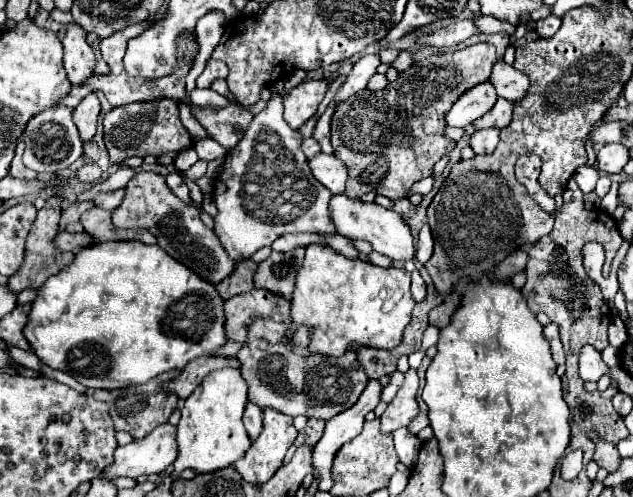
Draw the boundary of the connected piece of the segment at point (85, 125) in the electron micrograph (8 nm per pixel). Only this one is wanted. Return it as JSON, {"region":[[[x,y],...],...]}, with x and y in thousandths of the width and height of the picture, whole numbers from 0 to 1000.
{"region":[[[141,187],[118,219],[115,219],[115,243],[125,260],[125,272],[131,284],[144,280],[153,264],[153,235],[156,235],[160,211],[150,187]]]}

